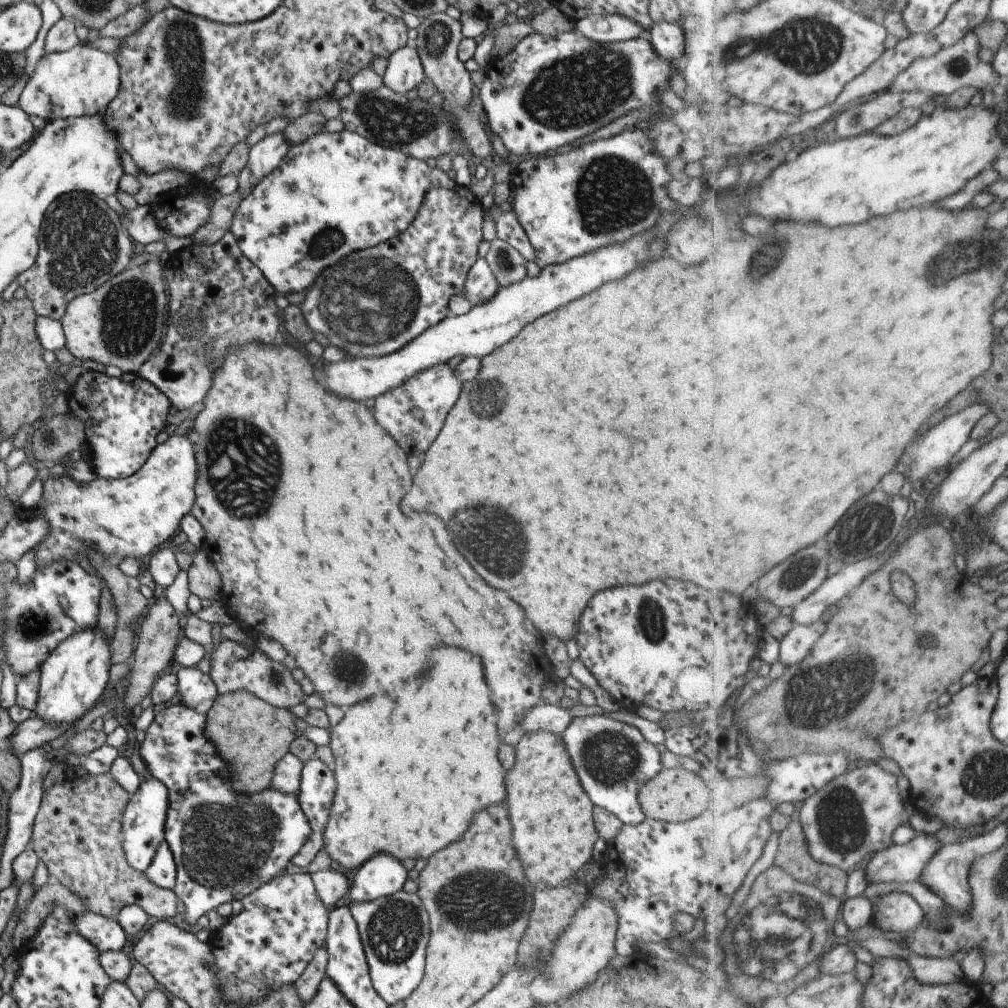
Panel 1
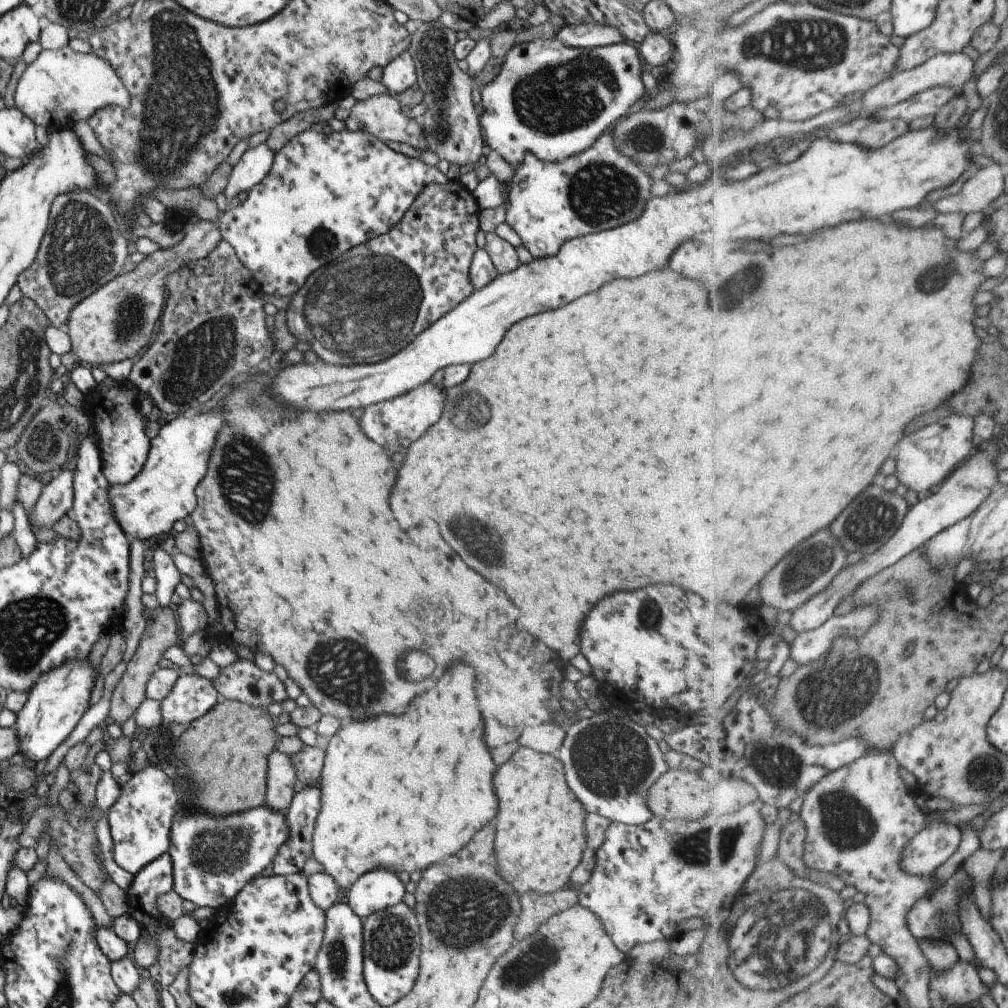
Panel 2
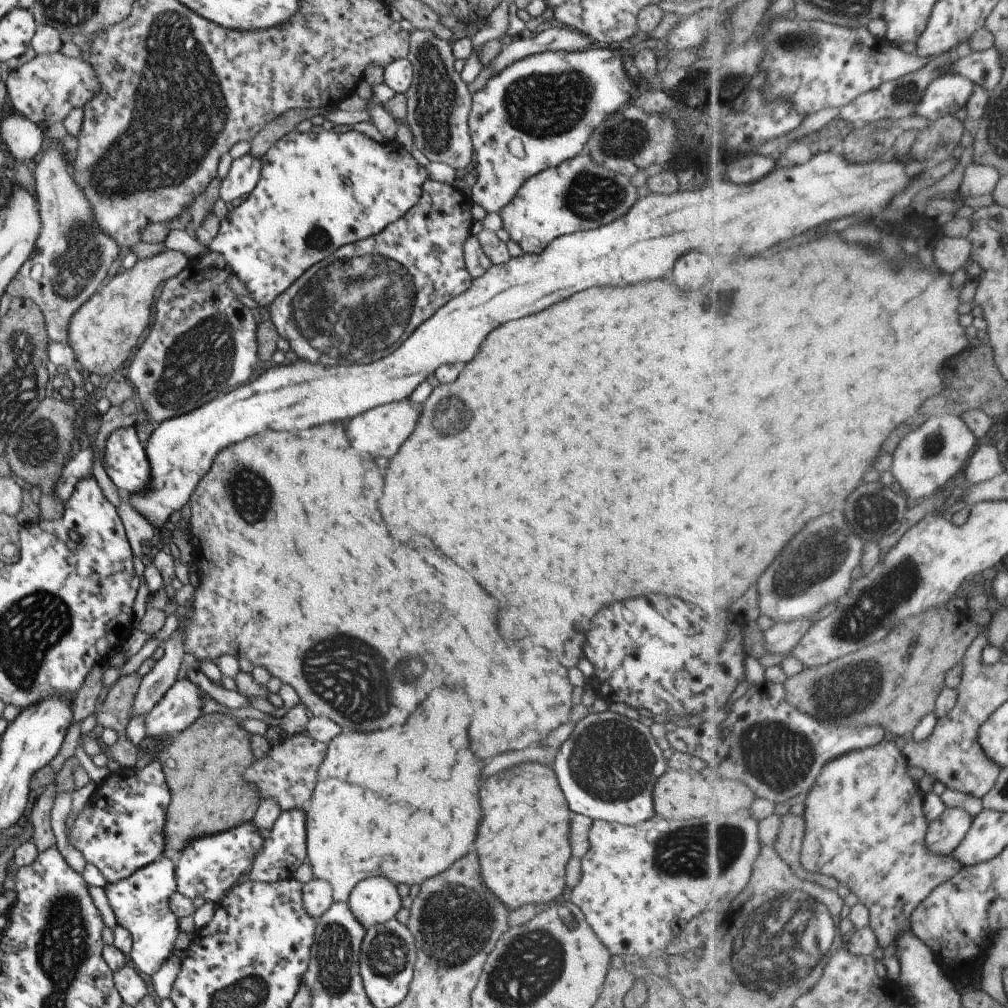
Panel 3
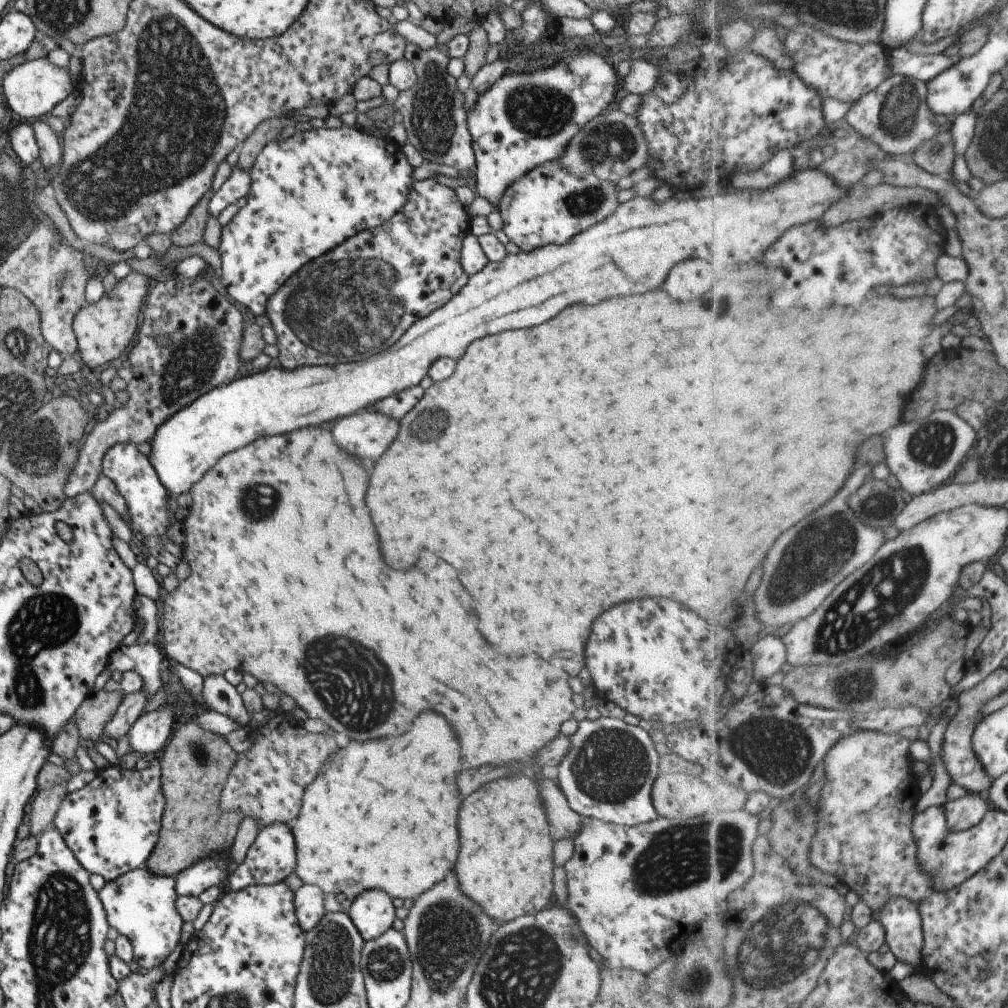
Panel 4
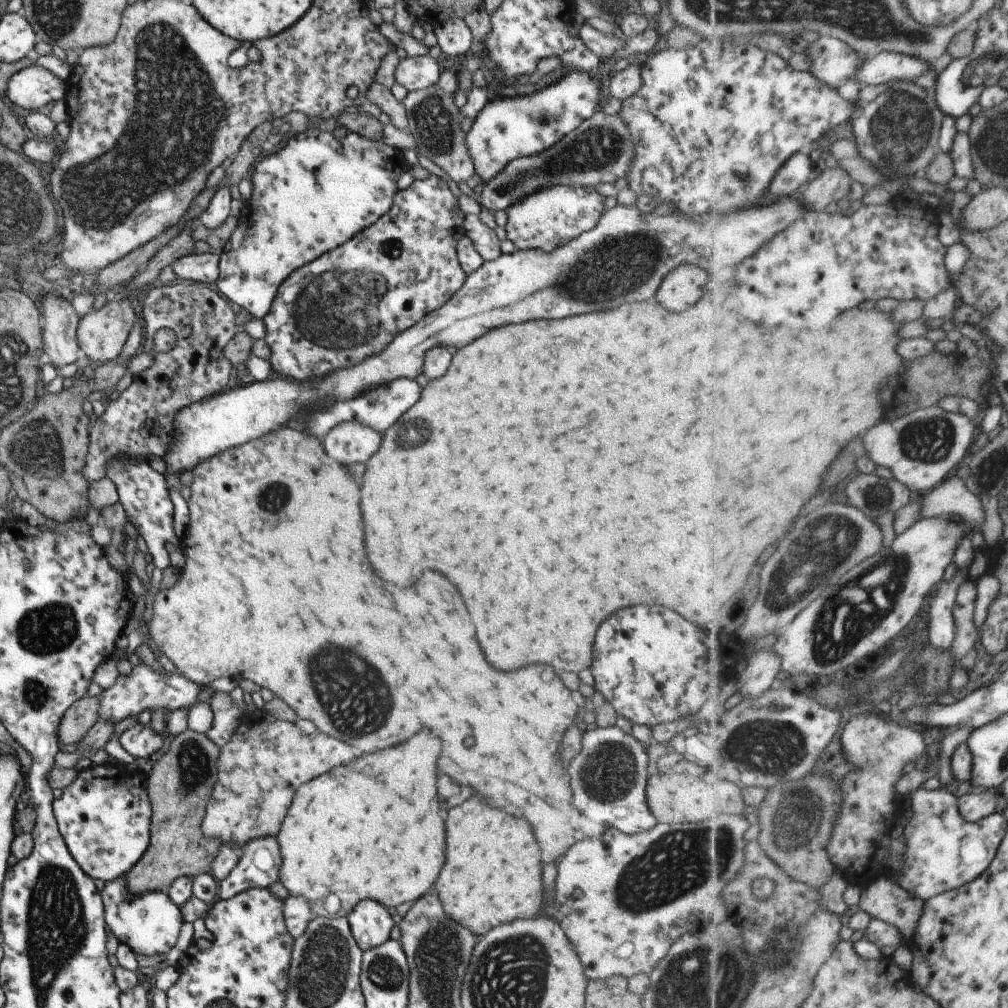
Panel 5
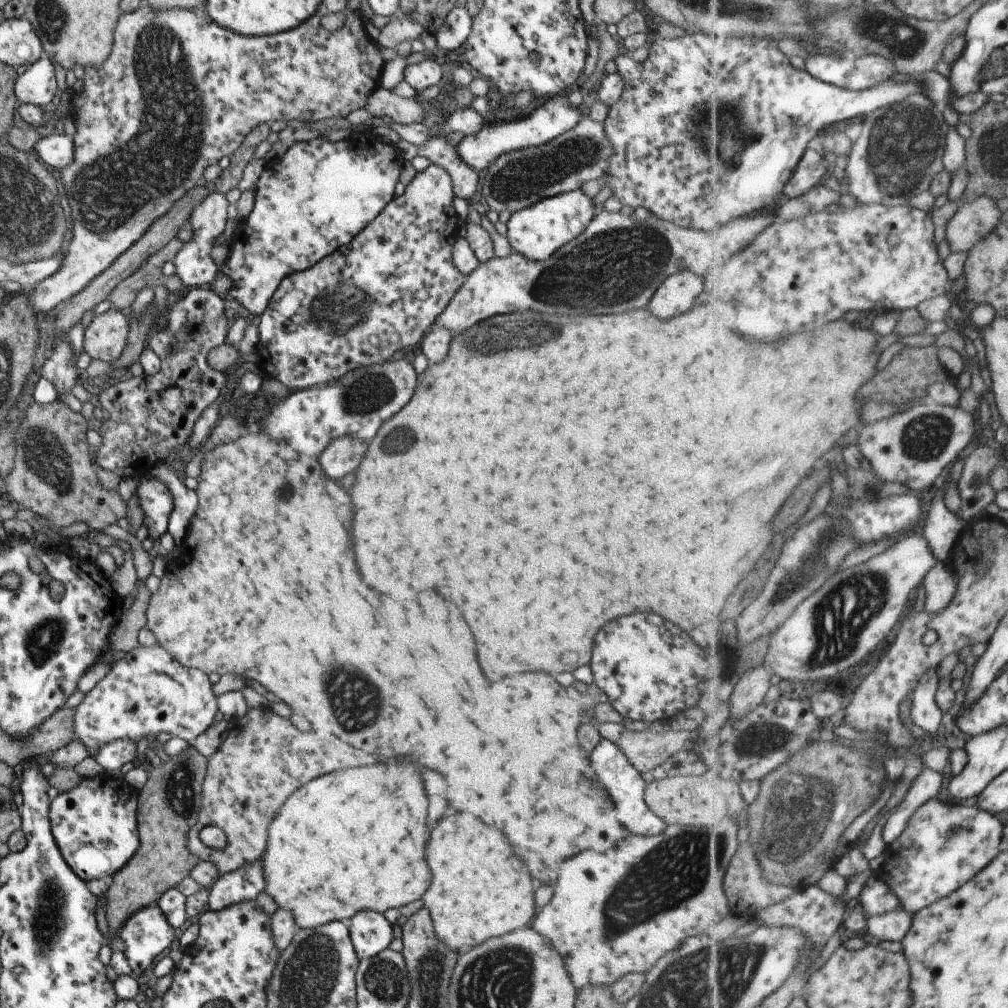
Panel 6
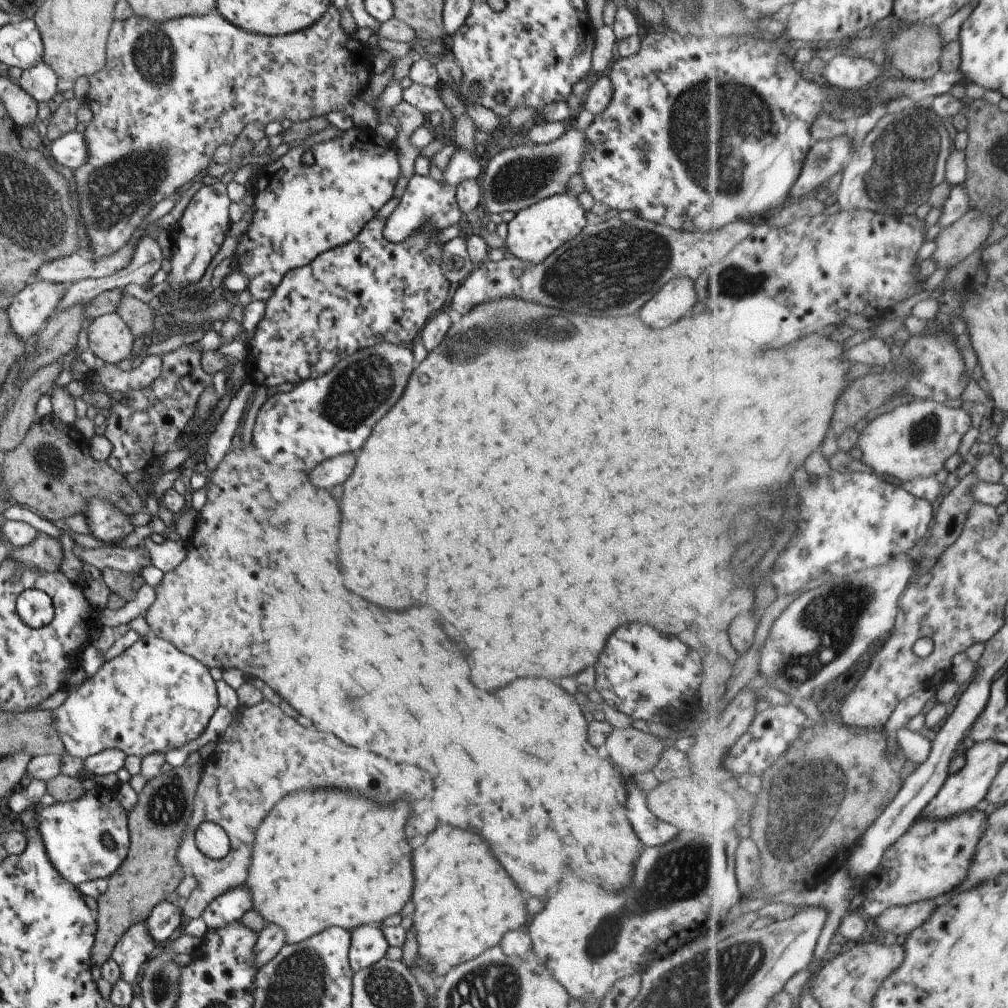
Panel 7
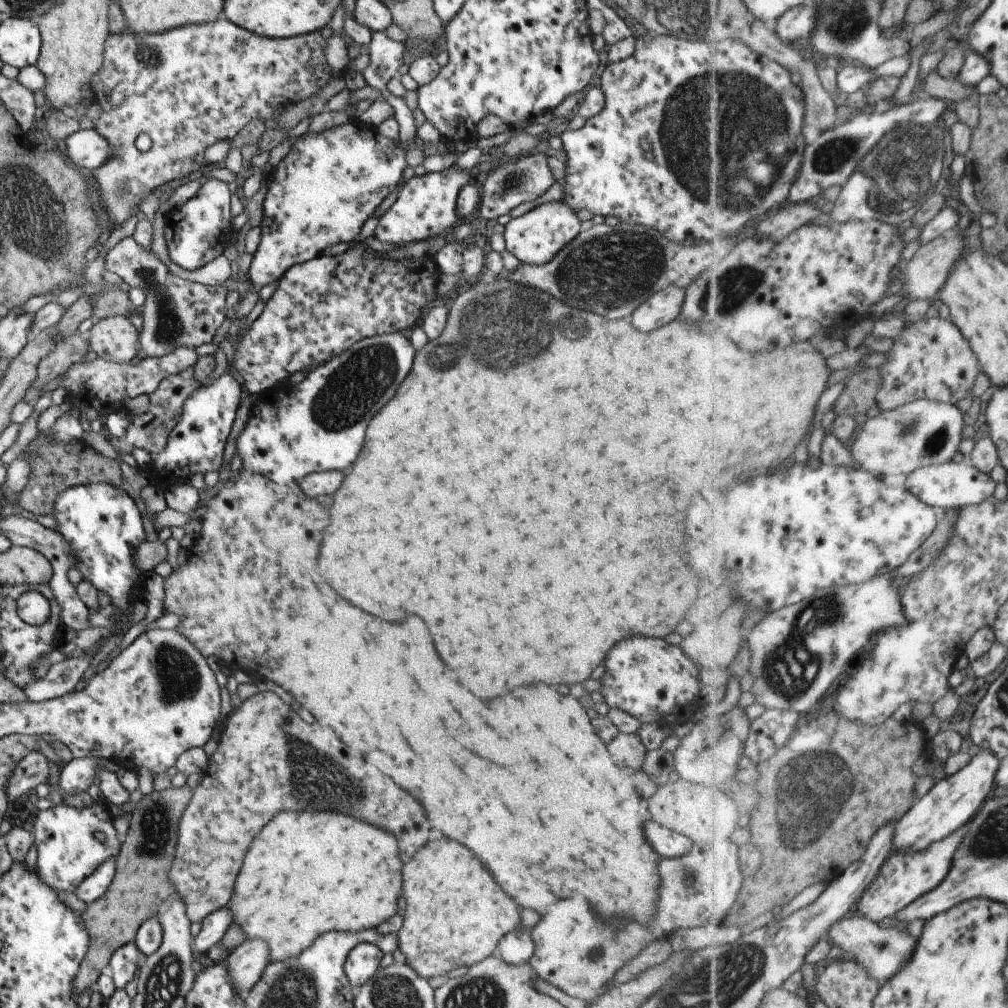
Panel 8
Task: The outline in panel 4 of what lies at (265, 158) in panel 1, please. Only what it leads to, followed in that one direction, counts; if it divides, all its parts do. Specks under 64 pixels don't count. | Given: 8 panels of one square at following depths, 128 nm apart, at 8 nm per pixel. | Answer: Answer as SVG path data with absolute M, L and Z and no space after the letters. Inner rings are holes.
M239 166L231 167L227 180L213 193L207 205L208 214L216 217L229 204L237 202L241 196L246 196L251 184L249 172L241 170Z

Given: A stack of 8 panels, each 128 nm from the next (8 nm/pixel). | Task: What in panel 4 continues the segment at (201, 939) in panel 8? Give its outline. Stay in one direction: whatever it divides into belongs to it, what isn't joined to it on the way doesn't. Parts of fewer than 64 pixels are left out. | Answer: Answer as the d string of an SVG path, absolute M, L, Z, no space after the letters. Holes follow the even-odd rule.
M273 822L273 824L263 827L259 834L255 835L243 860L227 876L224 889L235 892L235 890L241 890L249 885L281 883L293 872L293 868L295 868L295 842L293 842L293 834L291 834L291 826L283 824L283 822Z

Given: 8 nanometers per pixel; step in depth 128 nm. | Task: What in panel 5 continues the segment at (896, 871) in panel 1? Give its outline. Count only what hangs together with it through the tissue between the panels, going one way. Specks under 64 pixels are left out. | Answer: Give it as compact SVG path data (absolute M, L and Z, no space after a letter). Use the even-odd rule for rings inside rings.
M1000 788L963 795L959 798L959 810L967 822L977 822L999 810L1004 810Z

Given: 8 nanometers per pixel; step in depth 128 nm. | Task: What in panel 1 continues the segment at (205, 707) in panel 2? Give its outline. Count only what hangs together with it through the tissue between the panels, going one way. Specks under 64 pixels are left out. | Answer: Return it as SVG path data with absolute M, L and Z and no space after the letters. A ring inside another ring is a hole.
M196 667L179 668L175 672L177 678L177 694L181 706L197 708L207 699L214 700L216 688L207 673L201 672Z

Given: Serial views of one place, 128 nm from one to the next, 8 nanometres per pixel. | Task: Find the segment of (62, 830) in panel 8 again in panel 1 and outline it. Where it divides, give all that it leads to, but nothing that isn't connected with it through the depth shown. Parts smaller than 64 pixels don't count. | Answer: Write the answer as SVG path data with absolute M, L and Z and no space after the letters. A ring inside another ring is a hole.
M149 776L141 777L137 792L131 795L121 816L121 846L125 860L131 868L143 873L153 858L155 848L164 841L165 810L167 810L167 788Z

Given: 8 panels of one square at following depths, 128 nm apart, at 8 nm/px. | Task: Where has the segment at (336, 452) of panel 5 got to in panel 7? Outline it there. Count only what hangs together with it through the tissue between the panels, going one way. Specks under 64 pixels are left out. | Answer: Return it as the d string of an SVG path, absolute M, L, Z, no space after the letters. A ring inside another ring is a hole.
M347 452L319 462L313 470L310 470L309 482L315 488L323 488L323 490L331 490L343 484L353 470L353 454L353 452Z

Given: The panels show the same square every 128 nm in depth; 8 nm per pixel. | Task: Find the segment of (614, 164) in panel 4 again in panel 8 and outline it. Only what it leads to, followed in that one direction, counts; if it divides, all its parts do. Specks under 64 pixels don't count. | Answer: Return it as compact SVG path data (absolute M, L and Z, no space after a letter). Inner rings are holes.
M543 152L523 154L515 158L504 158L487 172L481 186L479 206L476 214L485 221L495 222L498 216L507 214L511 208L524 202L531 202L545 193L555 180L547 165L547 156Z

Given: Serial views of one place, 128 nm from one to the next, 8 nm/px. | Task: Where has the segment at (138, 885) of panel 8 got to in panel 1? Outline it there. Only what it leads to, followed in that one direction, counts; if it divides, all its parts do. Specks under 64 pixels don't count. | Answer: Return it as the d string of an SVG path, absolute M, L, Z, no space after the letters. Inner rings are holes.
M237 690L216 695L205 713L203 738L215 746L217 756L231 768L229 782L233 792L259 794L270 786L275 763L289 753L297 722L299 719L289 708L275 708L245 690Z

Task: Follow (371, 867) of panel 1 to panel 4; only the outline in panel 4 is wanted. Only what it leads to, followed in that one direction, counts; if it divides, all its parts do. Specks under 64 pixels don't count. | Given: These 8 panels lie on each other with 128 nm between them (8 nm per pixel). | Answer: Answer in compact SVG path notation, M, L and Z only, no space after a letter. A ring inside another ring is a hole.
M363 890L353 899L346 913L363 940L373 940L391 927L394 918L392 899L383 890Z

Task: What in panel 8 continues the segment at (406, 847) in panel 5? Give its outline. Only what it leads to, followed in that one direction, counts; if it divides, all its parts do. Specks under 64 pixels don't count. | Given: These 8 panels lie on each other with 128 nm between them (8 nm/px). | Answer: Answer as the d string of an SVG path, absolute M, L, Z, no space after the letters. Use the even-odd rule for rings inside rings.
M286 809L285 812L275 814L269 822L257 832L253 837L245 856L243 857L243 864L241 865L239 874L236 876L233 892L231 898L228 900L228 906L231 908L233 920L231 925L239 926L243 930L243 934L249 938L257 938L263 940L267 944L269 952L267 958L270 962L275 960L285 960L291 958L295 954L305 950L317 936L325 932L357 932L359 930L367 930L367 928L376 928L386 918L393 916L397 912L397 899L401 894L401 867L403 862L397 858L397 846L395 840L391 838L391 834L387 834L385 830L377 830L369 824L357 822L355 818L345 818L345 816L333 816L333 814L325 814L331 810L307 810L301 814L295 812L294 809Z

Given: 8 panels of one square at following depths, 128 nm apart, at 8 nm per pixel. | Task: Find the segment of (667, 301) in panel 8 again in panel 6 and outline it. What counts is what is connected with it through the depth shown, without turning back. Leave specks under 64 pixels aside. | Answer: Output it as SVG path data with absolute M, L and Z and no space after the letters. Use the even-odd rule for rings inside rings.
M681 270L677 274L667 276L661 282L661 286L655 290L655 294L649 300L647 310L659 320L667 320L689 310L701 293L699 275L695 276L687 270Z

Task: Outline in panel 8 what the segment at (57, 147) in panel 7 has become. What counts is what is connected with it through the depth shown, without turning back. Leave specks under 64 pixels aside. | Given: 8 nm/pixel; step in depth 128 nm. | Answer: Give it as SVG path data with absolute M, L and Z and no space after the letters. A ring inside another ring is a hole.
M79 129L67 135L58 145L67 160L82 169L99 168L111 156L111 146L93 129Z

